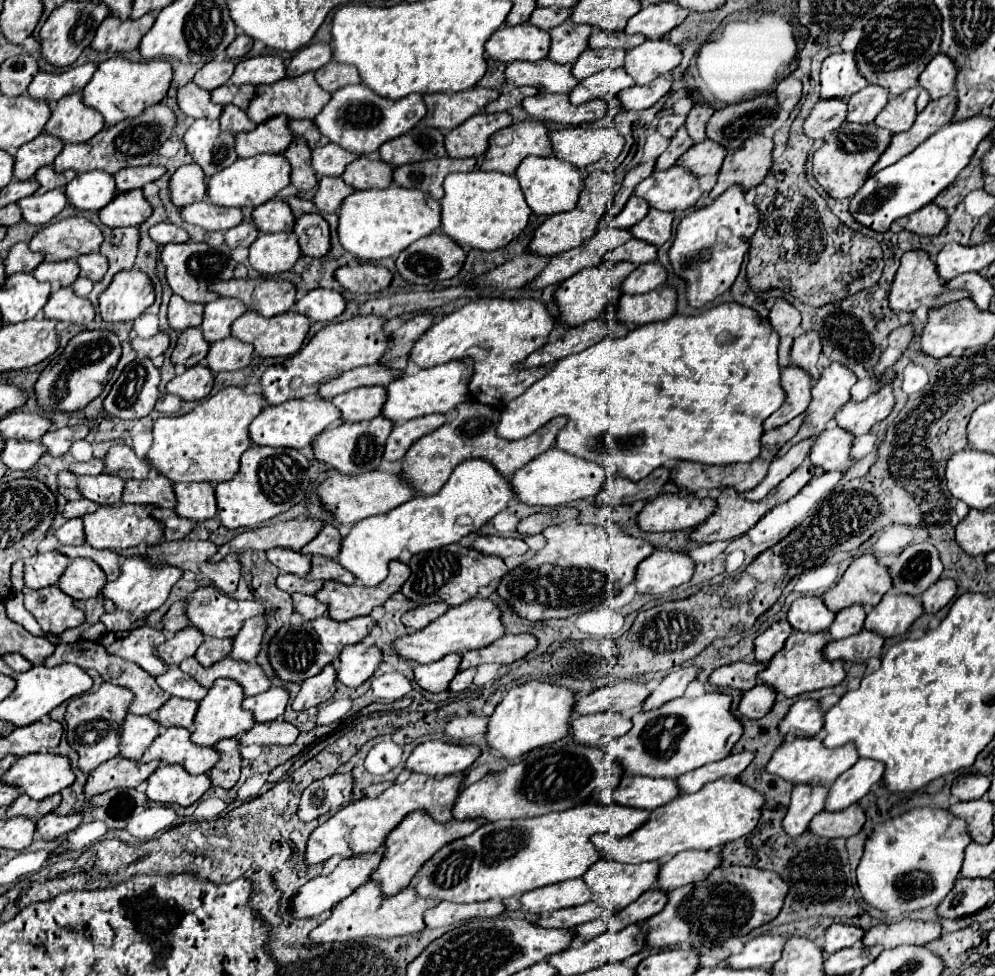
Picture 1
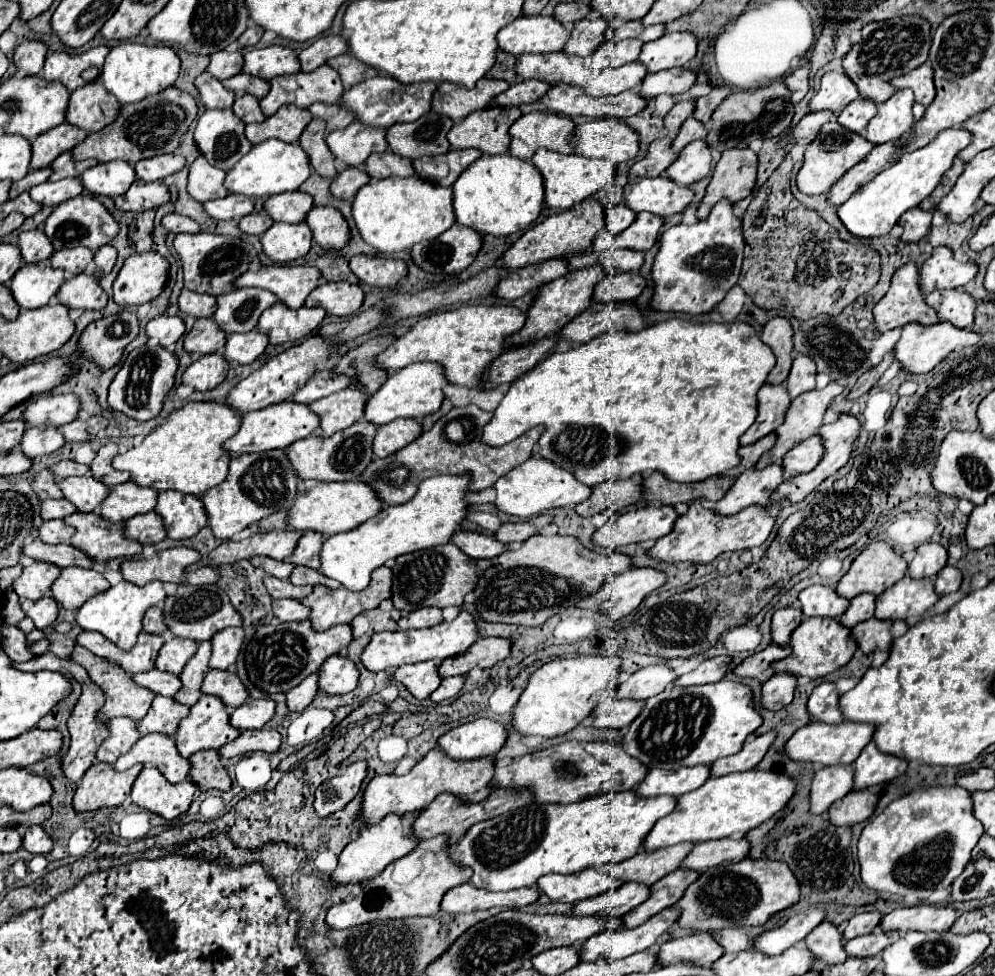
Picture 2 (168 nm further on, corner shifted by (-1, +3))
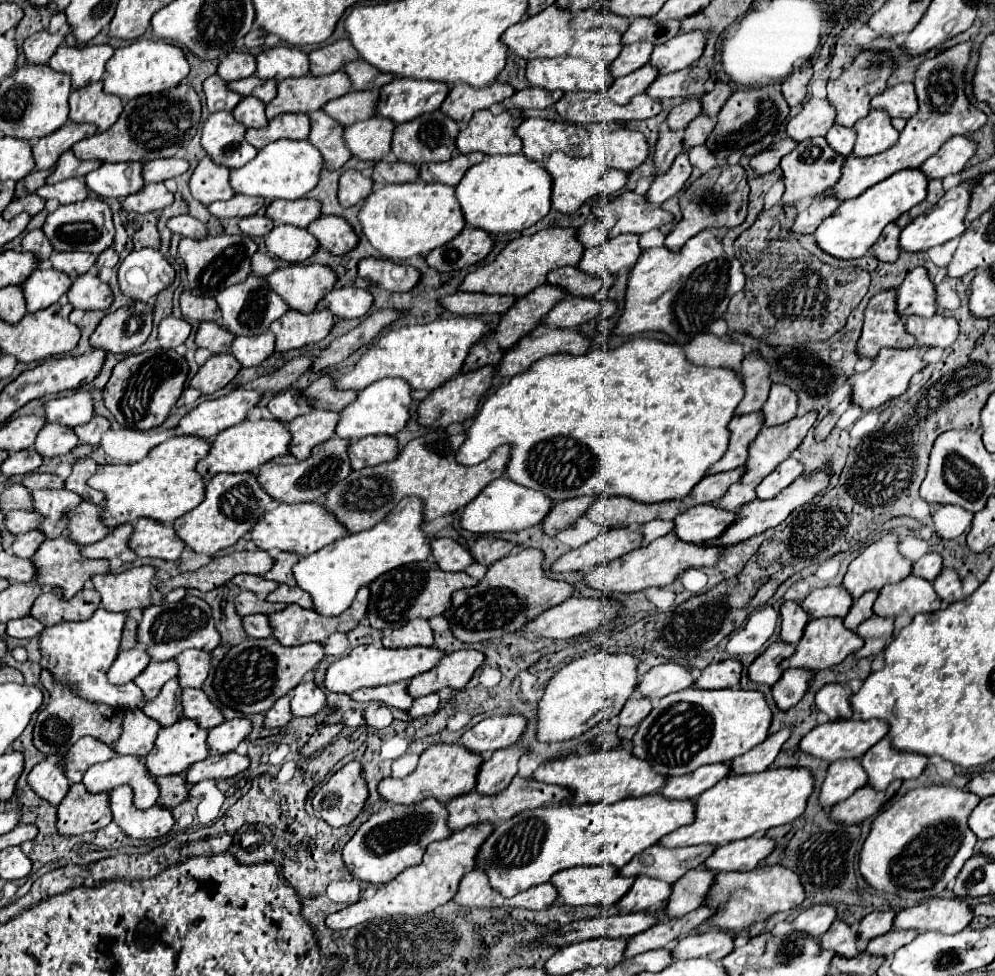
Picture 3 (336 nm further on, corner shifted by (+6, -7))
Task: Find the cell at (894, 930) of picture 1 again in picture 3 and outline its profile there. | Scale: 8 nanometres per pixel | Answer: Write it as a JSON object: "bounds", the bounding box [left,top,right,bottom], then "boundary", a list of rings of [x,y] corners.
{"bounds":[892,899,972,933],"boundary":[[[930,899],[916,907],[904,909],[894,917],[892,929],[914,929],[914,931],[938,931],[958,933],[968,927],[972,909],[960,899]]]}

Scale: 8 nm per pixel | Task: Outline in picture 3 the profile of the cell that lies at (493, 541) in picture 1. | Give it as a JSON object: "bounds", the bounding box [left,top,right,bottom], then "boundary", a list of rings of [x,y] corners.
{"bounds":[432,539,476,571],"boundary":[[[432,539],[432,555],[442,571],[466,571],[476,563],[470,549],[454,539]]]}

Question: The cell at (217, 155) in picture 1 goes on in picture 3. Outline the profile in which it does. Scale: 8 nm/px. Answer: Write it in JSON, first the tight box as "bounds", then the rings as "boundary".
{"bounds":[200,113,256,169],"boundary":[[[212,113],[202,125],[200,145],[206,155],[228,169],[242,167],[256,157],[256,149],[244,139],[244,127],[236,123],[232,113]]]}

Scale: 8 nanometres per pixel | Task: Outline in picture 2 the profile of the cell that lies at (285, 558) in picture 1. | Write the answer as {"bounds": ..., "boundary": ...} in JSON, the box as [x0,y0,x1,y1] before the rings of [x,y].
{"bounds":[251,557,293,579],"boundary":[[[253,557],[251,563],[253,563],[255,567],[261,567],[267,575],[277,577],[277,579],[289,579],[289,575],[291,575],[291,571],[293,571],[293,565],[291,565],[291,563],[275,561],[275,559],[269,559],[269,557]]]}

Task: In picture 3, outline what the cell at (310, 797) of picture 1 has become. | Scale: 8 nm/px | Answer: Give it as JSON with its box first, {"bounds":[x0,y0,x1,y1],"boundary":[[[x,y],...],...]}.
{"bounds":[314,761,368,827],"boundary":[[[352,761],[336,771],[322,789],[314,795],[314,811],[330,825],[344,827],[362,811],[368,797],[364,779],[360,777],[360,763]]]}

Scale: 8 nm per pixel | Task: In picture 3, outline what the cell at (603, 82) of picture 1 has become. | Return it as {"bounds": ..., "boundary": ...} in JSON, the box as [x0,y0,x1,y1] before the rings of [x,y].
{"bounds":[610,65,658,105],"boundary":[[[646,65],[646,67],[640,67],[638,71],[626,75],[626,77],[620,77],[620,79],[614,79],[612,87],[610,87],[610,99],[618,105],[622,103],[628,103],[630,97],[638,95],[638,93],[644,93],[644,89],[658,77],[658,71],[652,67],[652,65]]]}

